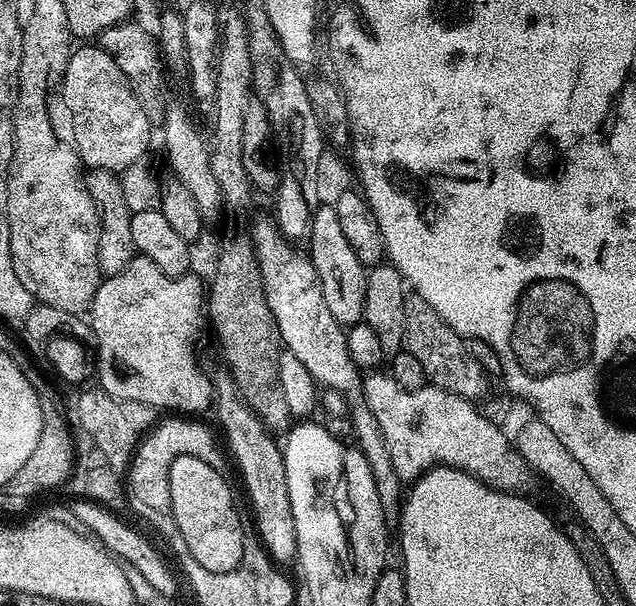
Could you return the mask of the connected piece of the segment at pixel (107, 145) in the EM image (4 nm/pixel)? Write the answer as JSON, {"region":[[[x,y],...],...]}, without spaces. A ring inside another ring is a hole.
{"region":[[[97,44],[83,45],[86,45],[83,49],[75,48],[71,52],[66,73],[60,78],[62,101],[74,128],[72,144],[83,166],[121,171],[147,156],[152,126],[125,75],[116,67],[116,59]]]}

